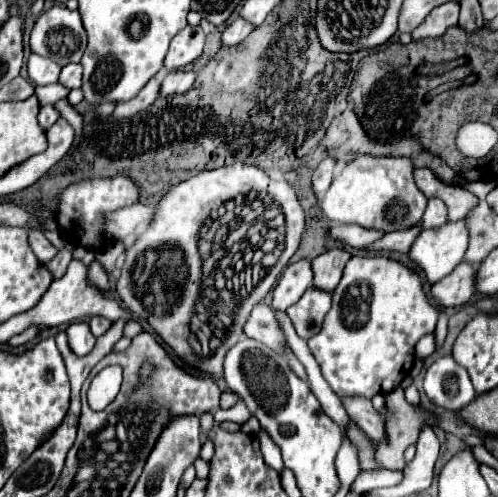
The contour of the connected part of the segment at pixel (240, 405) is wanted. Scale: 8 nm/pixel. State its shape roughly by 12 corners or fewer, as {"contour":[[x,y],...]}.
{"contour":[[241,400],[229,410],[217,410],[217,422],[243,424],[251,418]]}

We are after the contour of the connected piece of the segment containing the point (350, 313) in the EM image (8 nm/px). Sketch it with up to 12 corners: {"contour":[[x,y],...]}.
{"contour":[[353,256],[309,348],[339,398],[409,376],[437,308],[417,270]]}

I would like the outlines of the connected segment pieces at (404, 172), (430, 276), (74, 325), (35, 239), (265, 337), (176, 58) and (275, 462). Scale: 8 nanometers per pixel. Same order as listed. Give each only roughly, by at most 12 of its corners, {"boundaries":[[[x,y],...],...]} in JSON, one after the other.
{"boundaries":[[[361,154],[321,208],[331,222],[395,232],[427,206],[405,156]],[[467,218],[423,230],[409,258],[435,284],[463,262]],[[87,322],[67,326],[69,346],[77,356],[93,350],[95,336]],[[37,228],[29,230],[29,246],[41,262],[51,260],[57,250]],[[265,302],[253,306],[243,332],[277,354],[283,332]],[[185,26],[169,46],[165,68],[179,70],[201,56],[201,26]],[[262,428],[259,441],[265,464],[281,474],[280,449]]]}

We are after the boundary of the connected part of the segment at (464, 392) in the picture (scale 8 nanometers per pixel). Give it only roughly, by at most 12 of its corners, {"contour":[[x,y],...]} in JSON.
{"contour":[[453,354],[425,372],[429,400],[459,412],[475,398],[465,368]]}

